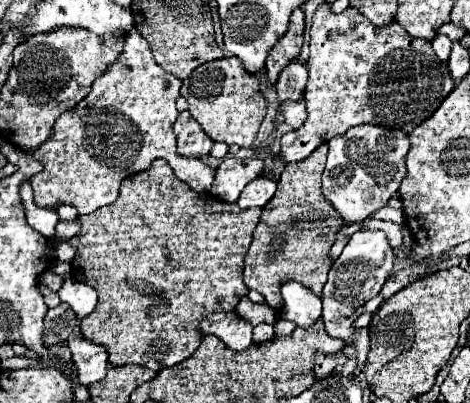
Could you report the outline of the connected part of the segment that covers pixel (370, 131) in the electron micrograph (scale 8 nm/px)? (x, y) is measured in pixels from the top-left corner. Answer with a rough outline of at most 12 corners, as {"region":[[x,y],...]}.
{"region":[[358,125],[328,141],[322,195],[346,223],[406,175],[406,133]]}

